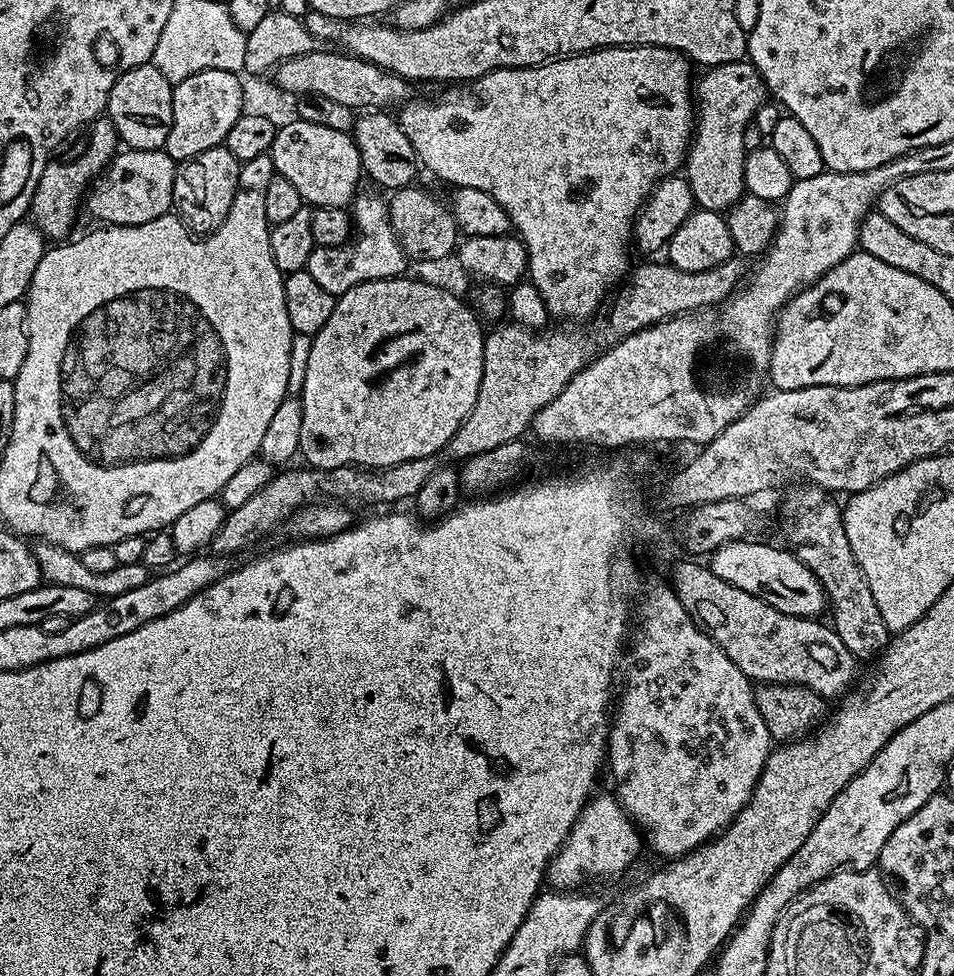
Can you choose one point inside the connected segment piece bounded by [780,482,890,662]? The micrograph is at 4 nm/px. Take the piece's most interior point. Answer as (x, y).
(814, 525)

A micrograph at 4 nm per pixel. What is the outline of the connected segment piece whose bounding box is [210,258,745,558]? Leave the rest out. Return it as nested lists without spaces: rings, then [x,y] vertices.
[[[733,258],[704,271],[680,271],[667,262],[633,267],[627,277],[628,284],[626,280],[626,283],[621,285],[613,295],[615,298],[606,318],[600,322],[595,321],[590,330],[586,329],[588,328],[586,326],[556,326],[560,328],[552,329],[553,327],[551,327],[539,331],[527,331],[515,324],[500,326],[492,332],[490,330],[484,338],[482,382],[478,386],[478,398],[474,402],[474,410],[470,410],[470,414],[464,419],[462,426],[454,434],[454,438],[450,438],[450,442],[446,442],[446,446],[442,446],[440,452],[435,452],[433,456],[426,458],[410,458],[406,462],[398,462],[389,468],[361,470],[356,466],[347,468],[299,466],[300,468],[289,467],[287,470],[277,471],[272,480],[266,482],[266,486],[262,486],[262,490],[258,490],[258,494],[254,494],[254,498],[242,502],[242,506],[231,509],[225,515],[218,534],[214,534],[212,539],[211,551],[217,557],[232,558],[235,552],[242,551],[247,544],[262,539],[271,528],[278,527],[280,523],[281,527],[293,512],[297,512],[299,508],[309,502],[340,501],[348,506],[357,506],[356,504],[392,504],[388,506],[396,506],[399,505],[396,504],[399,500],[411,501],[418,494],[418,490],[422,490],[422,486],[426,486],[426,482],[430,478],[430,474],[434,474],[434,470],[466,461],[471,456],[486,454],[490,450],[498,450],[498,446],[506,446],[511,440],[520,440],[523,437],[523,432],[527,433],[531,429],[532,420],[538,414],[538,410],[542,410],[542,406],[554,402],[554,398],[558,398],[558,394],[562,394],[562,390],[570,380],[591,363],[598,352],[596,340],[608,340],[604,342],[624,340],[640,329],[648,328],[665,319],[672,319],[673,316],[690,314],[722,304],[741,285],[745,275],[743,263],[745,264],[743,259]]]

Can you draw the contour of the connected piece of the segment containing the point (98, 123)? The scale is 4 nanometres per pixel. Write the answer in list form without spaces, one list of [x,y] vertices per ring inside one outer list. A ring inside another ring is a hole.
[[[101,118],[92,121],[87,132],[88,145],[85,146],[81,156],[72,156],[69,160],[49,159],[48,165],[38,178],[38,186],[34,190],[30,209],[30,220],[49,241],[60,242],[69,235],[67,232],[75,226],[76,215],[82,212],[82,201],[92,181],[108,167],[108,163],[118,151],[115,126],[109,119]]]

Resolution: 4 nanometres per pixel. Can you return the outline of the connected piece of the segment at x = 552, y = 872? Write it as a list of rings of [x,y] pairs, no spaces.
[[[593,795],[578,814],[564,845],[548,865],[547,879],[556,890],[580,890],[591,880],[608,880],[620,876],[636,860],[642,849],[642,833],[633,824],[615,795]]]

